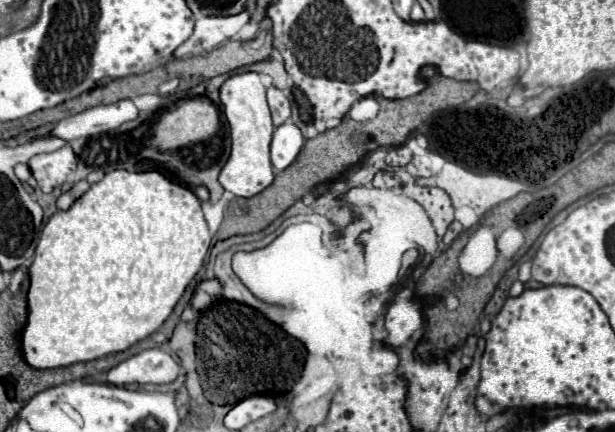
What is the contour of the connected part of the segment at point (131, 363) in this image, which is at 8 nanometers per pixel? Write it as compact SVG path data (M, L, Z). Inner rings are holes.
M162 348L144 350L108 372L108 382L116 386L126 384L172 384L178 376L178 362Z

